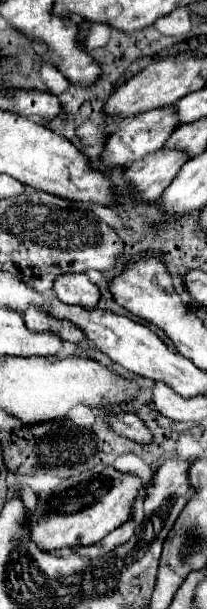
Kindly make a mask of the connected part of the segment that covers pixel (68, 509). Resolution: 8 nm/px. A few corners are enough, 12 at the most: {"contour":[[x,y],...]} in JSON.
{"contour":[[115,468],[39,494],[41,550],[91,546],[125,524],[143,484]]}

